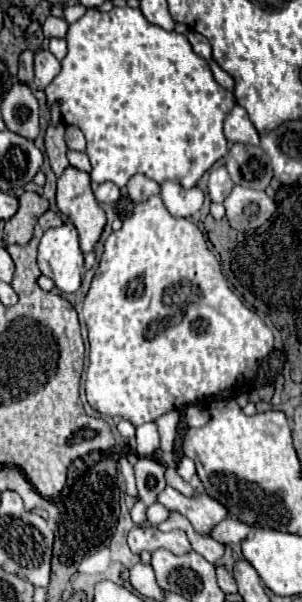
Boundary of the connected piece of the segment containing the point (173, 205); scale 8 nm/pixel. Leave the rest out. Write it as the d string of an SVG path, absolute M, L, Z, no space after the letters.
M164 182L160 188L162 188L162 200L172 216L190 218L202 208L204 192L198 186L186 190L176 182Z

